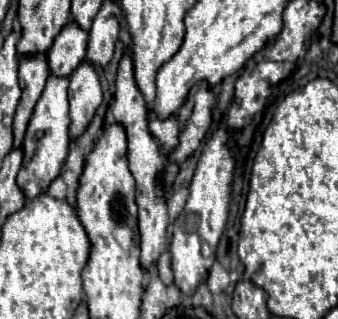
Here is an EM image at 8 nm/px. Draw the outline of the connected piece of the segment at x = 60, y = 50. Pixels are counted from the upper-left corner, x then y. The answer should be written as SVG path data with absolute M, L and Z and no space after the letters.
M66 24L46 54L50 74L68 78L86 60L86 42L88 34L78 24Z

